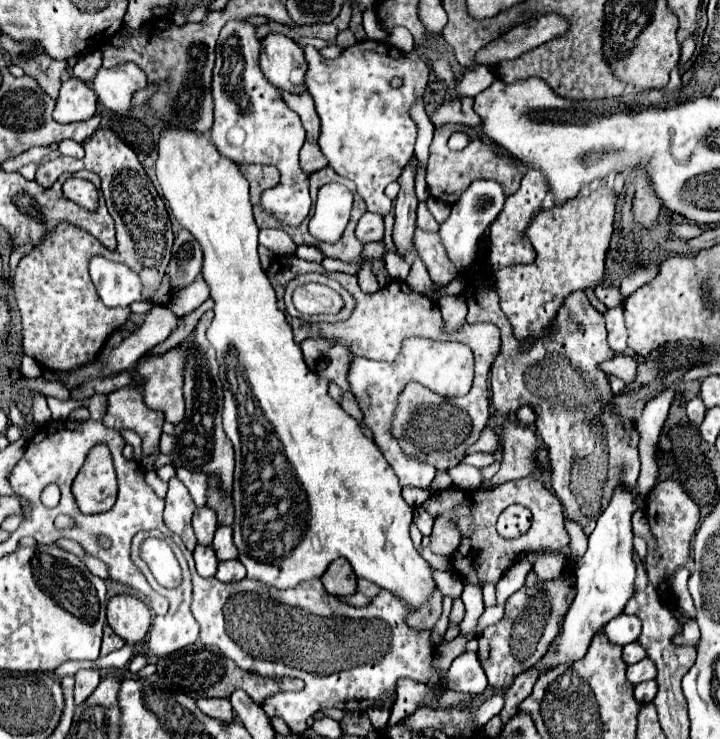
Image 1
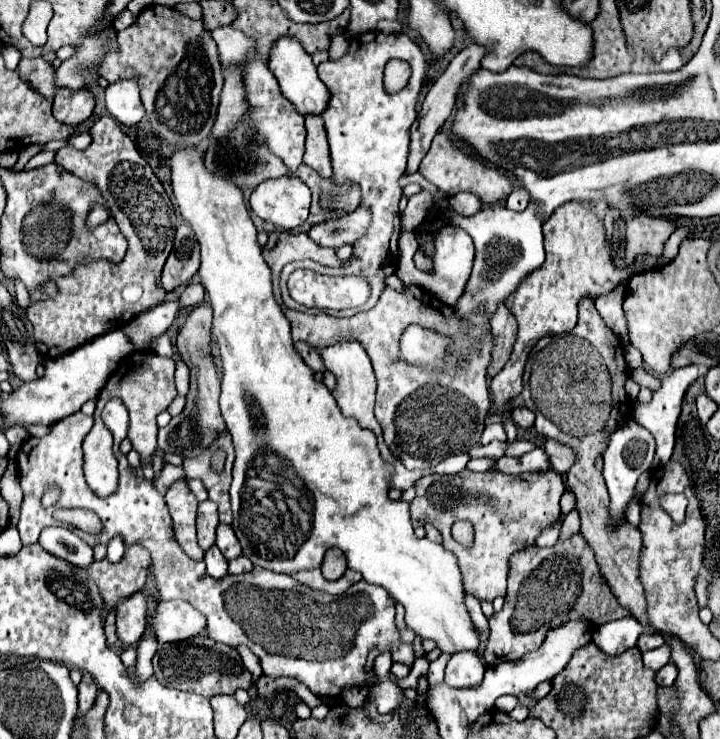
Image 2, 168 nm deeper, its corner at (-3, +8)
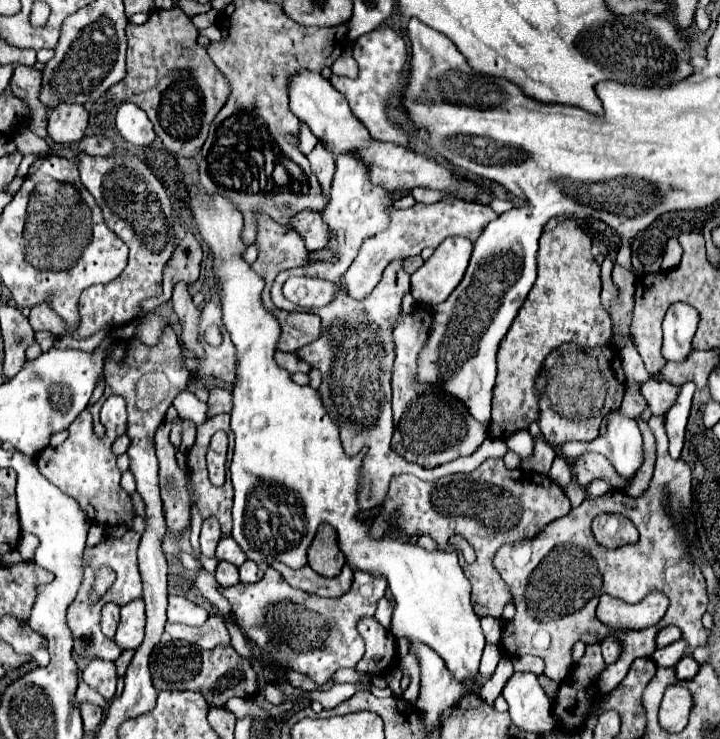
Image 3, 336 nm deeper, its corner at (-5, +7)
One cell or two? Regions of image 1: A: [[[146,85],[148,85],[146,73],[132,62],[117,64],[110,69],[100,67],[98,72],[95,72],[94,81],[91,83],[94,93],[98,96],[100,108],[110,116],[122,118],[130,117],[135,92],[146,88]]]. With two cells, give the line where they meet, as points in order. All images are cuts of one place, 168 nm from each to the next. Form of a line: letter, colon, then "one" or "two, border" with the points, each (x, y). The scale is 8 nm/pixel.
A: one

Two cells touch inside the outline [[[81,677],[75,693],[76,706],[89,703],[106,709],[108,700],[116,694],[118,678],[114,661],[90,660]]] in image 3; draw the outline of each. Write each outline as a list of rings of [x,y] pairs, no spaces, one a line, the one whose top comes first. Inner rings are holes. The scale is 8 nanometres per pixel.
[[[90,660],[81,677],[86,685],[98,691],[104,699],[114,699],[118,680],[114,661]]]
[[[83,680],[78,682],[78,687],[75,693],[76,706],[80,706],[83,703],[93,704],[100,706],[102,710],[107,708],[108,700],[104,699],[98,691],[86,685]]]

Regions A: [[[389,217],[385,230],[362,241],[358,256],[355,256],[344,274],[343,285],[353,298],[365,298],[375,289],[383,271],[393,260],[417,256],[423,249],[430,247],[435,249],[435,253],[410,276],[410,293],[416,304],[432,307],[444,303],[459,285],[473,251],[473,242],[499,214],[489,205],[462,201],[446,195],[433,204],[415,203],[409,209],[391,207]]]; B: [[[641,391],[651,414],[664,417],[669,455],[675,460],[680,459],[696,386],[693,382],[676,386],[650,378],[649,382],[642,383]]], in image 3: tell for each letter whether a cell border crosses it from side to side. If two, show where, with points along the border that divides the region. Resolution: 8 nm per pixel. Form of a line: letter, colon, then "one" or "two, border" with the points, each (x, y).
A: two, border (472, 242), (464, 236), (452, 235), (445, 238), (434, 248)
B: two, border (680, 386), (676, 400), (664, 416)

